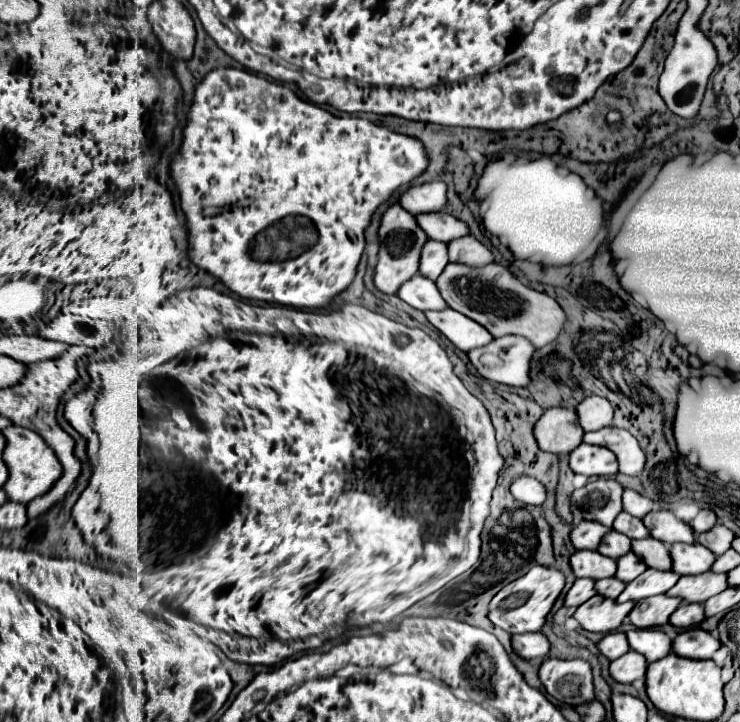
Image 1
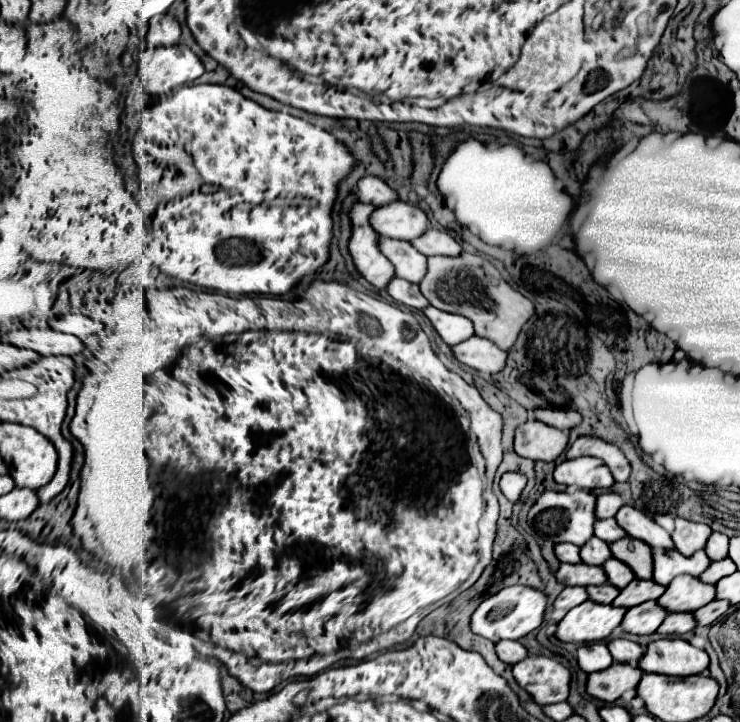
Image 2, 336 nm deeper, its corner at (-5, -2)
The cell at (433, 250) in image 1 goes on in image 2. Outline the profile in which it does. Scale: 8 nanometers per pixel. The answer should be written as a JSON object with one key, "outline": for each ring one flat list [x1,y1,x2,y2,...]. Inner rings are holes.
{"outline":[[381,238,379,248,393,262,395,276,405,278,415,284,421,282,421,278,425,276,425,270,427,270,427,258,423,254,419,254,419,250,413,248,411,242]]}

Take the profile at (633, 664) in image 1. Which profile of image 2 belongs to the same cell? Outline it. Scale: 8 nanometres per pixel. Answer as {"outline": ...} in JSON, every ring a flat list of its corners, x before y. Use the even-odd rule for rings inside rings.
{"outline":[[613,662,607,670,589,674,587,692,603,702,615,702,625,690,637,688,643,672,639,666]]}

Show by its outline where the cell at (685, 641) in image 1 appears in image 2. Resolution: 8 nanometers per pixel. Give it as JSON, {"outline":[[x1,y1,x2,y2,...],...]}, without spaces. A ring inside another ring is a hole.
{"outline":[[661,638,647,646,639,668,643,672,667,674,667,676,693,676,701,674,709,666,705,650,691,646,681,638]]}

